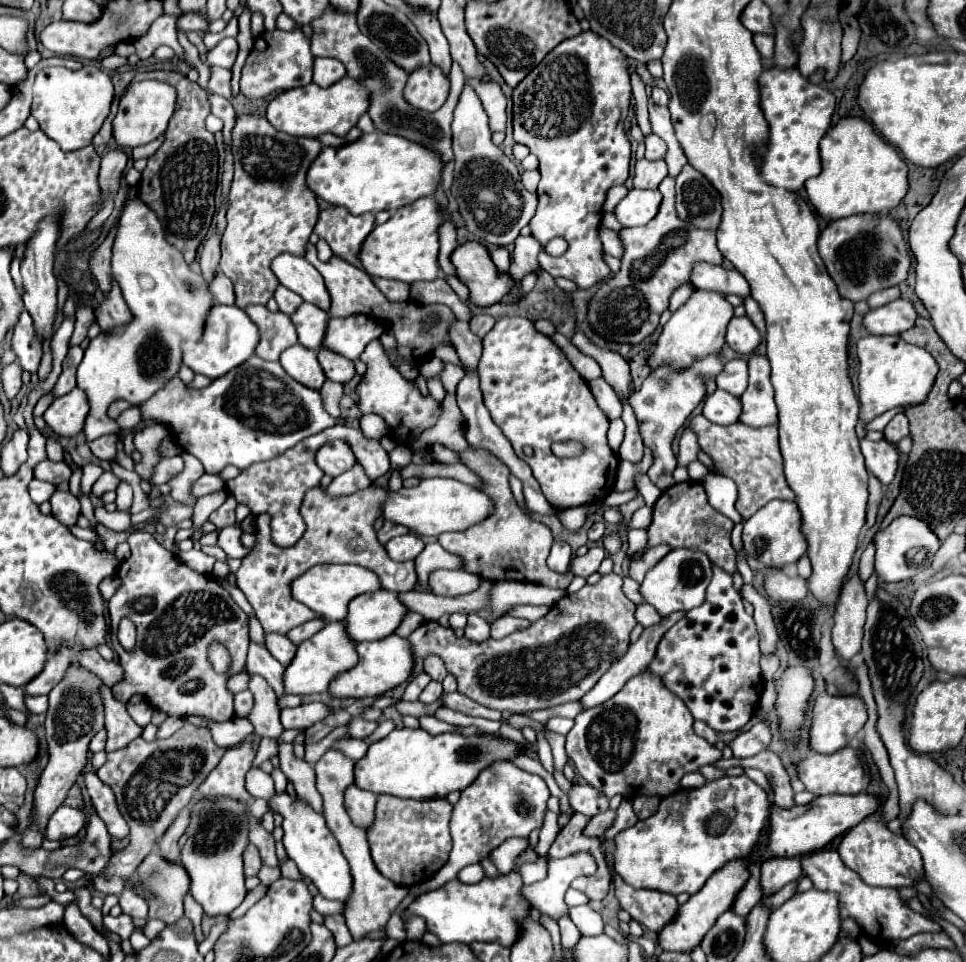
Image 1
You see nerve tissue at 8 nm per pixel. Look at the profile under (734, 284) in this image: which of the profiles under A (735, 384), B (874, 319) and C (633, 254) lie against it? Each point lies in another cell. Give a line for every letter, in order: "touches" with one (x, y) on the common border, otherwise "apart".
A: apart
B: apart
C: touches (704, 262)

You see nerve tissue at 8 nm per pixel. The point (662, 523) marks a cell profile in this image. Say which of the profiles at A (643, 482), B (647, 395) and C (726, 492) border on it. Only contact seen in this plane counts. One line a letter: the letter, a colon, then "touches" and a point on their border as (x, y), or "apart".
A: touches (657, 498)
B: touches (668, 487)
C: touches (713, 506)

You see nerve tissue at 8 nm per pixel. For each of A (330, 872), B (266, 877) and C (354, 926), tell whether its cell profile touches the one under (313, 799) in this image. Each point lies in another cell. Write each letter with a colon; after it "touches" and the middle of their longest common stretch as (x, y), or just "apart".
A: touches (308, 804)
B: apart
C: touches (316, 788)

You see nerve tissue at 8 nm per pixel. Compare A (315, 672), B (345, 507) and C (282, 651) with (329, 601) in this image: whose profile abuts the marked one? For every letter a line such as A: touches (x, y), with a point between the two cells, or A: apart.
A: touches (335, 620)
B: touches (329, 563)
C: apart

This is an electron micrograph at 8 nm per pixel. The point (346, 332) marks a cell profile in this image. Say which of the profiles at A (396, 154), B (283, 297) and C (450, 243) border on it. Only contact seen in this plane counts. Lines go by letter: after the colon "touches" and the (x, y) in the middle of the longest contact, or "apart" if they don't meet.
A: apart
B: apart
C: apart

